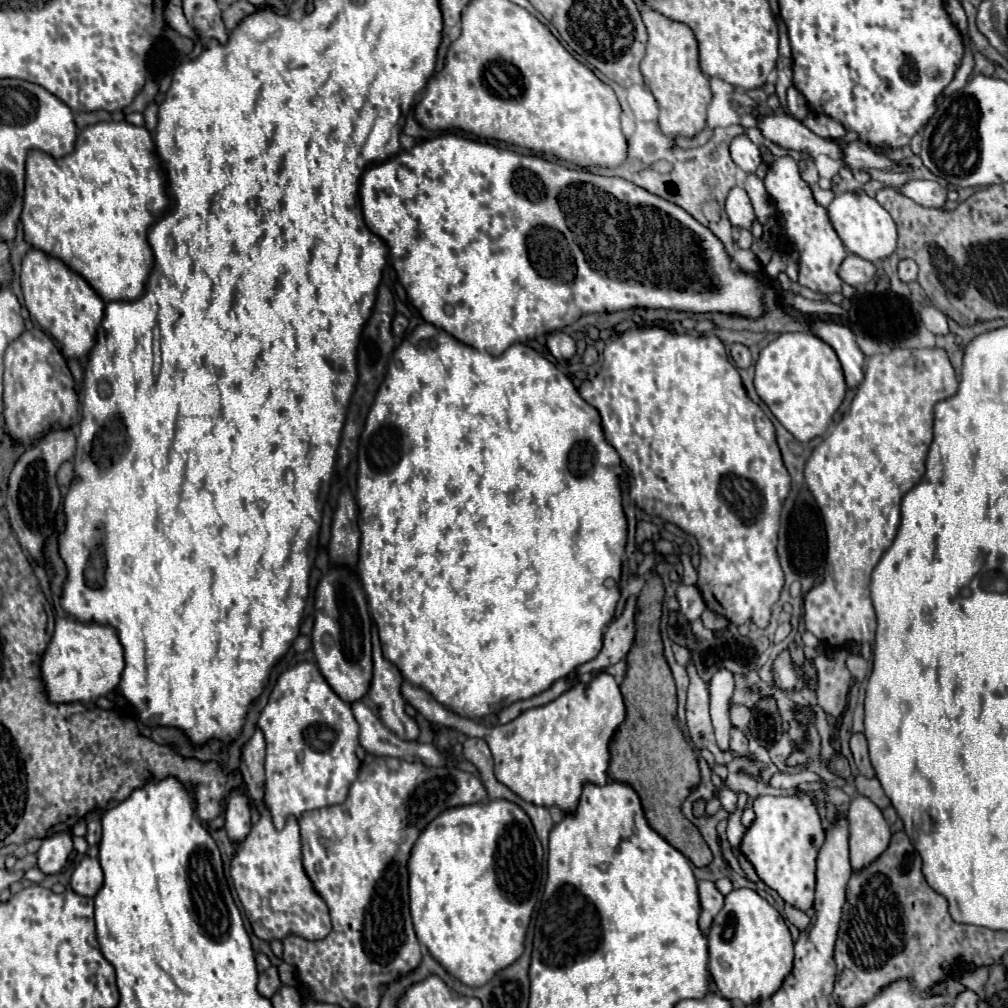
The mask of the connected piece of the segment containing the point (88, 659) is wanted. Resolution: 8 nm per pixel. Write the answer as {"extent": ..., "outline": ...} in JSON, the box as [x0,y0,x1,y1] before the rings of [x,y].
{"extent":[40,618,124,704],"outline":[[[56,618],[56,628],[42,656],[40,666],[44,692],[50,702],[88,704],[100,696],[108,696],[112,690],[116,690],[122,670],[124,670],[122,646],[112,626],[82,624],[74,618]]]}

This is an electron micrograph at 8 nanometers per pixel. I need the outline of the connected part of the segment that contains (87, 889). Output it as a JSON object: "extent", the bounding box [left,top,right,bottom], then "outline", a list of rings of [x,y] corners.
{"extent":[70,856,104,898],"outline":[[[84,856],[72,874],[72,880],[70,880],[72,890],[80,896],[94,898],[102,888],[102,884],[104,884],[104,874],[102,874],[100,862],[96,858]]]}

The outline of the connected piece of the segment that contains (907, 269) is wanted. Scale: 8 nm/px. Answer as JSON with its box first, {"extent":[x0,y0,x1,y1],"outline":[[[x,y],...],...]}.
{"extent":[898,260,918,282],"outline":[[[900,260],[898,264],[898,276],[902,282],[914,282],[918,276],[918,266],[914,260]]]}

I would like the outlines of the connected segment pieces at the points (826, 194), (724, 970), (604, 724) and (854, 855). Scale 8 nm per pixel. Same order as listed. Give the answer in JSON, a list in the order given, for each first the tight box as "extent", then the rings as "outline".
[{"extent":[812,184,834,206],"outline":[[[818,184],[812,186],[812,192],[814,192],[816,202],[822,204],[822,206],[828,206],[828,204],[834,200],[834,192],[832,192],[832,190],[822,190]]]},{"extent":[708,888,794,1006],"outline":[[[750,888],[732,890],[726,896],[724,908],[718,912],[712,928],[708,932],[708,952],[710,952],[710,974],[720,990],[720,994],[728,1000],[740,1000],[744,1006],[768,1000],[786,980],[792,970],[794,960],[794,942],[784,918],[774,910],[762,896],[758,896]]]},{"extent":[400,672,626,814],"outline":[[[606,672],[576,684],[546,706],[532,708],[516,720],[492,728],[446,710],[428,692],[408,682],[402,682],[400,692],[406,704],[414,706],[428,722],[486,740],[494,756],[494,774],[498,782],[508,786],[524,802],[544,808],[558,806],[562,814],[576,812],[586,784],[604,786],[608,782],[608,742],[626,716],[620,688]]]},{"extent":[848,796,890,872],"outline":[[[858,796],[848,808],[850,864],[854,872],[870,866],[890,844],[890,826],[870,800]]]}]

